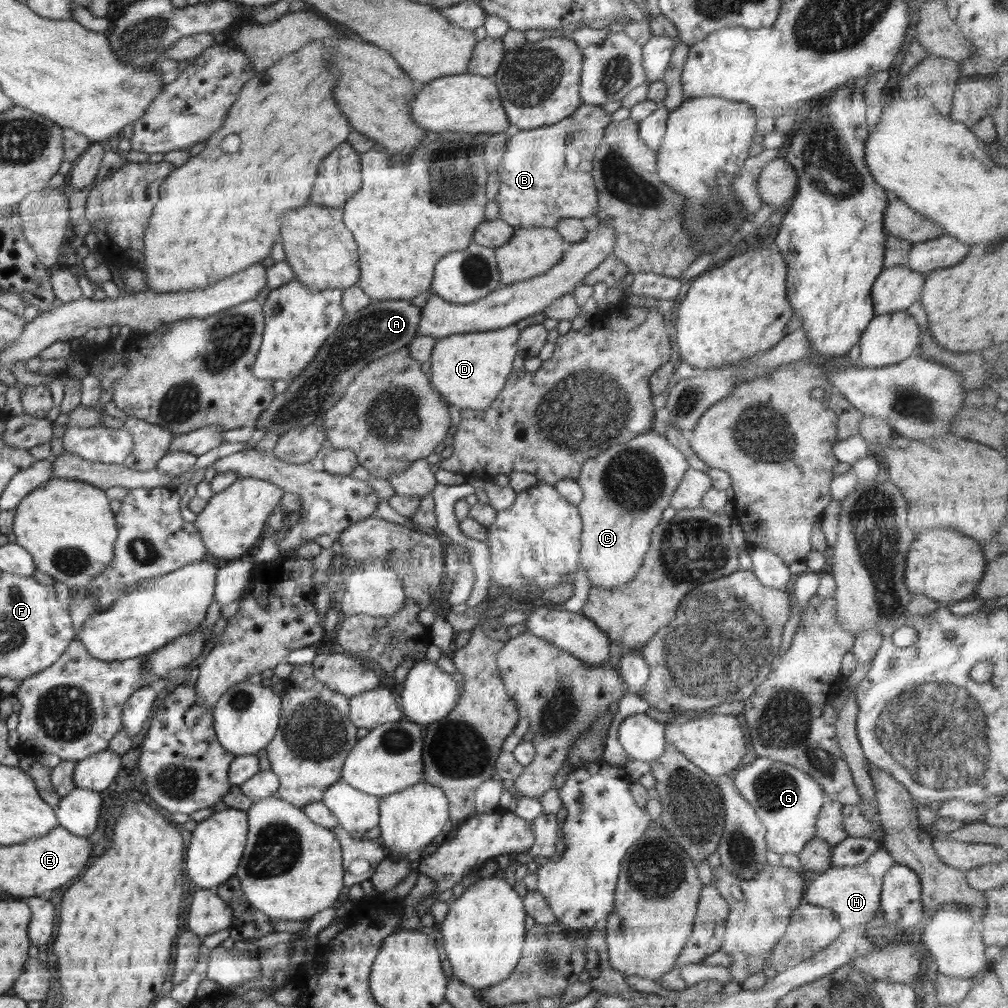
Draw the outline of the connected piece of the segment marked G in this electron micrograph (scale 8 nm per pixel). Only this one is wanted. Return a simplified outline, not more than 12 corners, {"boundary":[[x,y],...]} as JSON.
{"boundary":[[757,757],[733,778],[767,850],[799,854],[826,801],[807,772]]}

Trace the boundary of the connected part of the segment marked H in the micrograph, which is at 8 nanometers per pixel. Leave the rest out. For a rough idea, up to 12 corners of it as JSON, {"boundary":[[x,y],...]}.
{"boundary":[[882,847],[858,866],[809,877],[800,902],[833,910],[844,929],[873,929],[884,876]]}

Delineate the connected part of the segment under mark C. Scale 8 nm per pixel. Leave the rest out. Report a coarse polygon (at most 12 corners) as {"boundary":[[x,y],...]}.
{"boundary":[[653,430],[584,462],[578,562],[636,576],[688,470]]}

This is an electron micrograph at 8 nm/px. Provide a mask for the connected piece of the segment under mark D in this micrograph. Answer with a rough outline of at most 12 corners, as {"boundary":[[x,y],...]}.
{"boundary":[[517,326],[438,339],[430,385],[488,410],[513,372]]}

